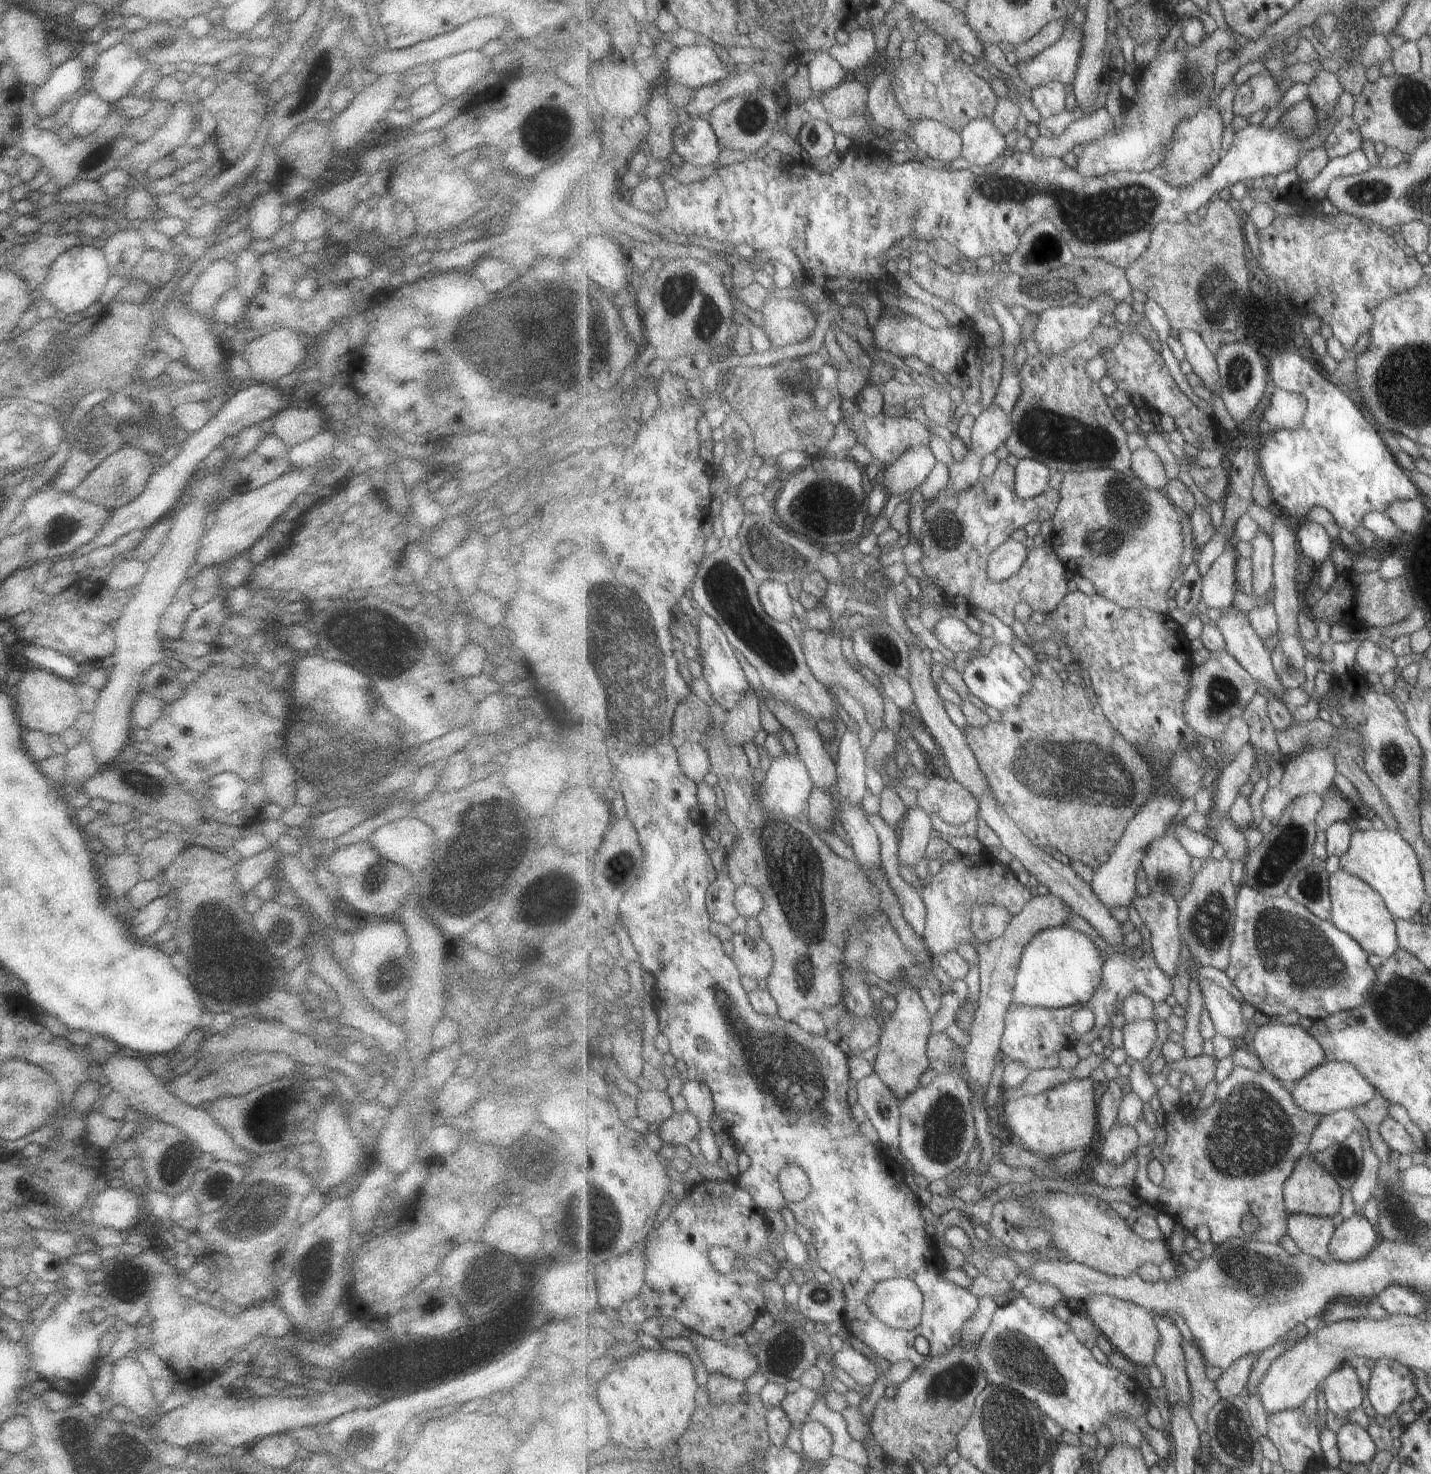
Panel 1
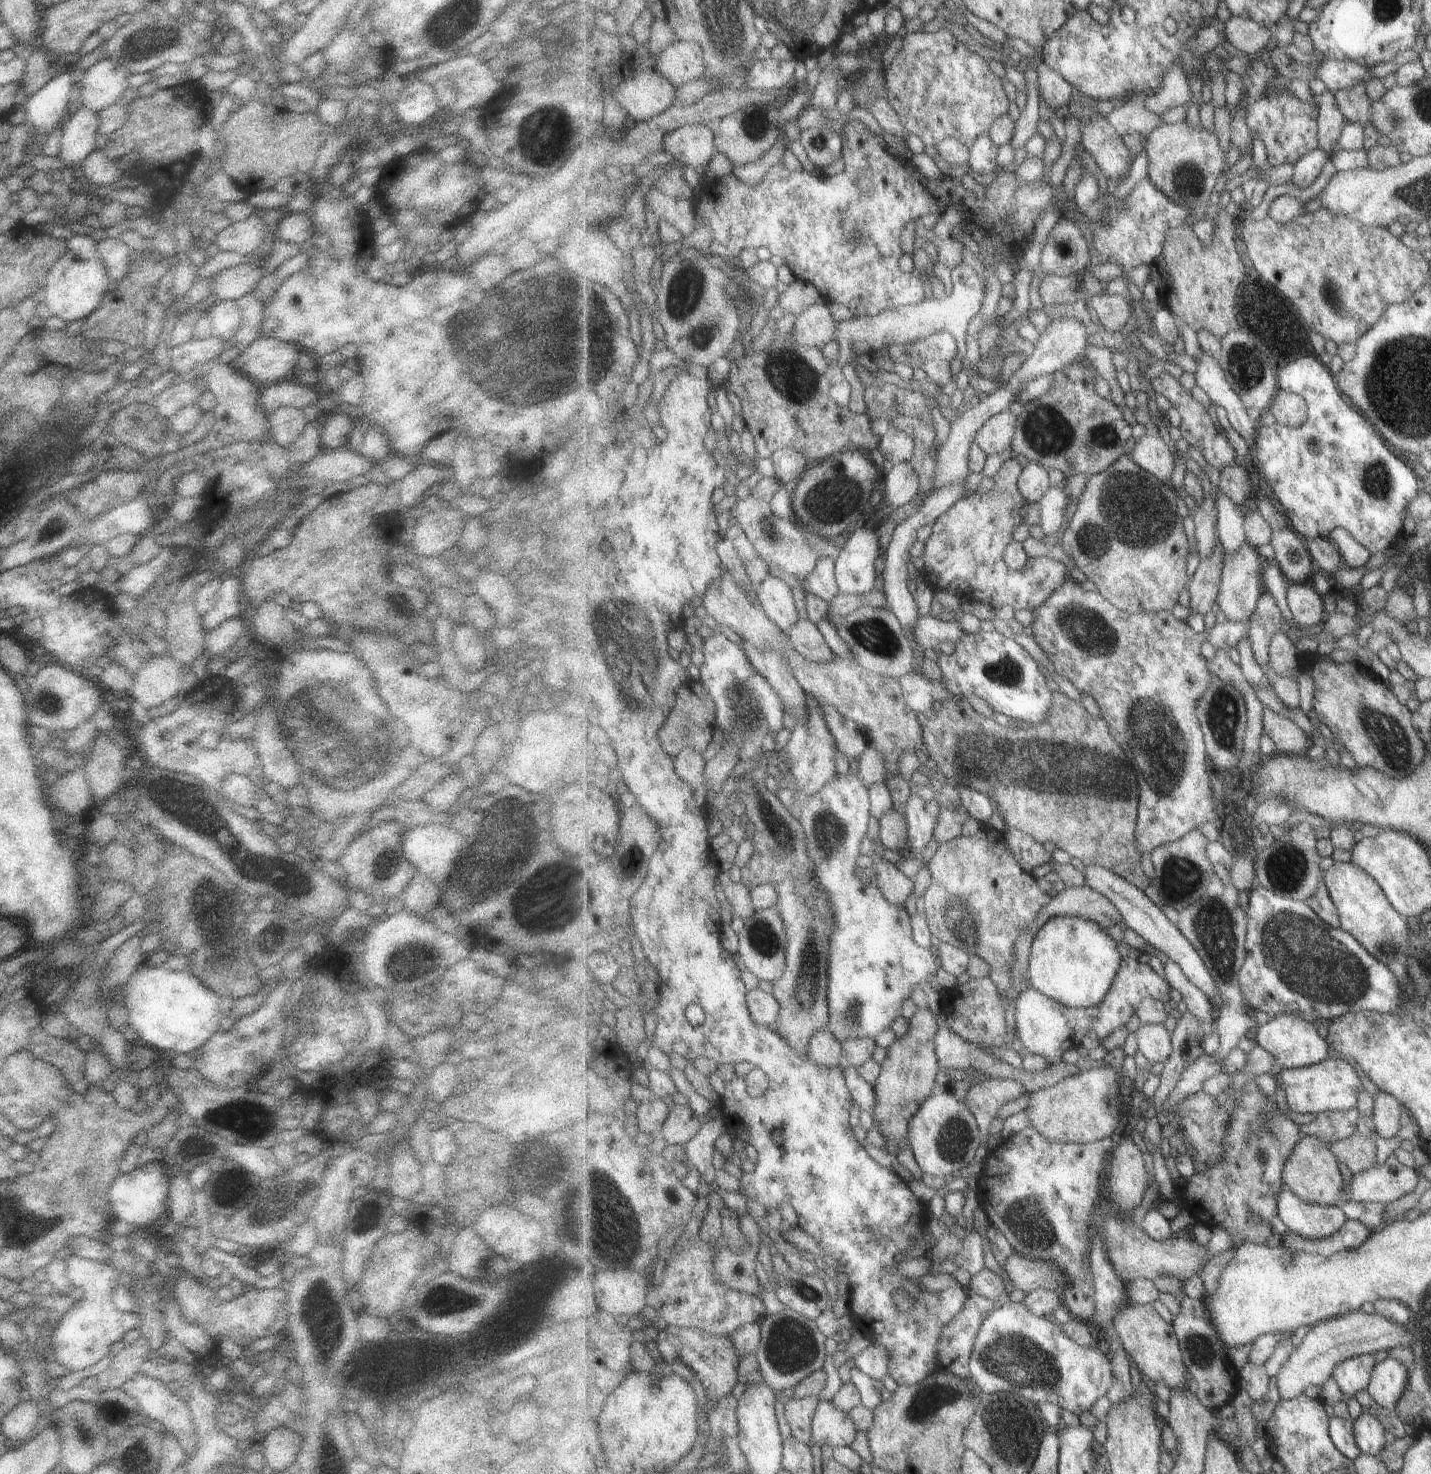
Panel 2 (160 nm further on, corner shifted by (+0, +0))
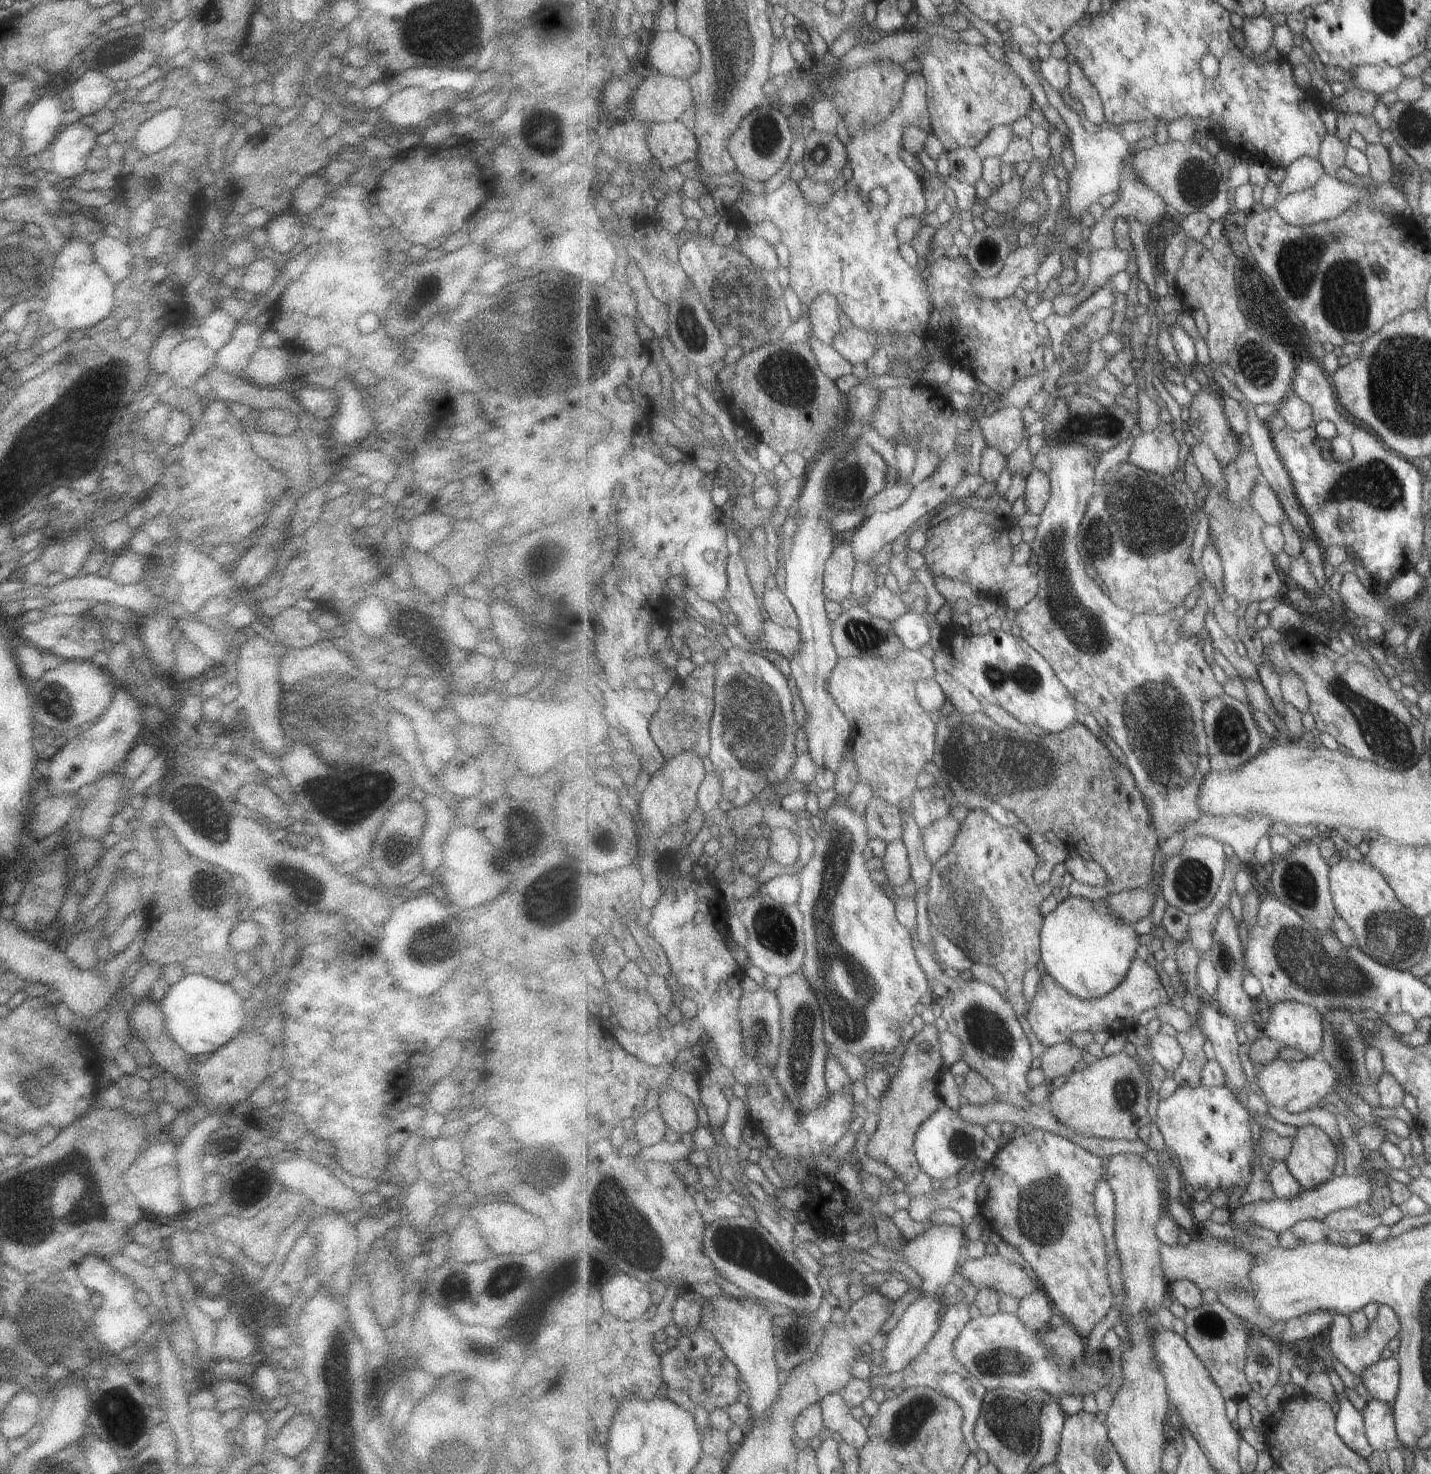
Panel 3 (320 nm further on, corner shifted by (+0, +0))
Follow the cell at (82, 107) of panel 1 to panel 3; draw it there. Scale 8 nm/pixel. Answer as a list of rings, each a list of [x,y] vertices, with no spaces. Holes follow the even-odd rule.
[[[80,120],[61,128],[51,145],[52,179],[77,178],[86,170],[96,134]]]

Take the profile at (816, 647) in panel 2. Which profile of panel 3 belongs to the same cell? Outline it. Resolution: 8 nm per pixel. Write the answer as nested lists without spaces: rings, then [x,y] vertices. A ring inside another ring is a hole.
[[[767,620],[764,631],[758,638],[758,646],[761,649],[779,653],[790,660],[796,653],[801,639],[800,629],[786,629],[775,621]]]

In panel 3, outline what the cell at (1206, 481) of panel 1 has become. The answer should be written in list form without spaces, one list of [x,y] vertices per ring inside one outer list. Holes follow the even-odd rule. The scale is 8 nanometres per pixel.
[[[1265,481],[1256,484],[1252,494],[1253,508],[1265,519],[1269,525],[1283,525],[1288,523],[1288,514],[1283,508],[1277,493]]]

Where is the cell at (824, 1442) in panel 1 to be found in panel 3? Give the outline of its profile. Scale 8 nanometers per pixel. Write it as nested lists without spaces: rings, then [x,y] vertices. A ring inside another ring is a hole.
[[[841,1393],[827,1395],[820,1400],[825,1428],[833,1431],[833,1435],[845,1439],[858,1451],[869,1442],[868,1427],[851,1415],[851,1408]]]

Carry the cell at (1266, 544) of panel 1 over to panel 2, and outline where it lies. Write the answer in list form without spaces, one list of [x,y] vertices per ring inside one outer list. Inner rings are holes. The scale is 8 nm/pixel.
[[[1265,592],[1257,603],[1256,611],[1252,614],[1248,635],[1254,648],[1255,658],[1268,677],[1274,675],[1270,665],[1269,645],[1275,634],[1282,630],[1284,622],[1277,600],[1269,592]]]

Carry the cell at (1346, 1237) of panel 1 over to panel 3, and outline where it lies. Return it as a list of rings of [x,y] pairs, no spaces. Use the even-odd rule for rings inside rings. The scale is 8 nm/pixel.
[[[1307,1219],[1295,1224],[1279,1235],[1280,1245],[1286,1249],[1305,1245],[1307,1243],[1329,1243],[1344,1247],[1354,1247],[1367,1239],[1367,1236],[1357,1231],[1336,1231],[1326,1225],[1322,1219]]]

